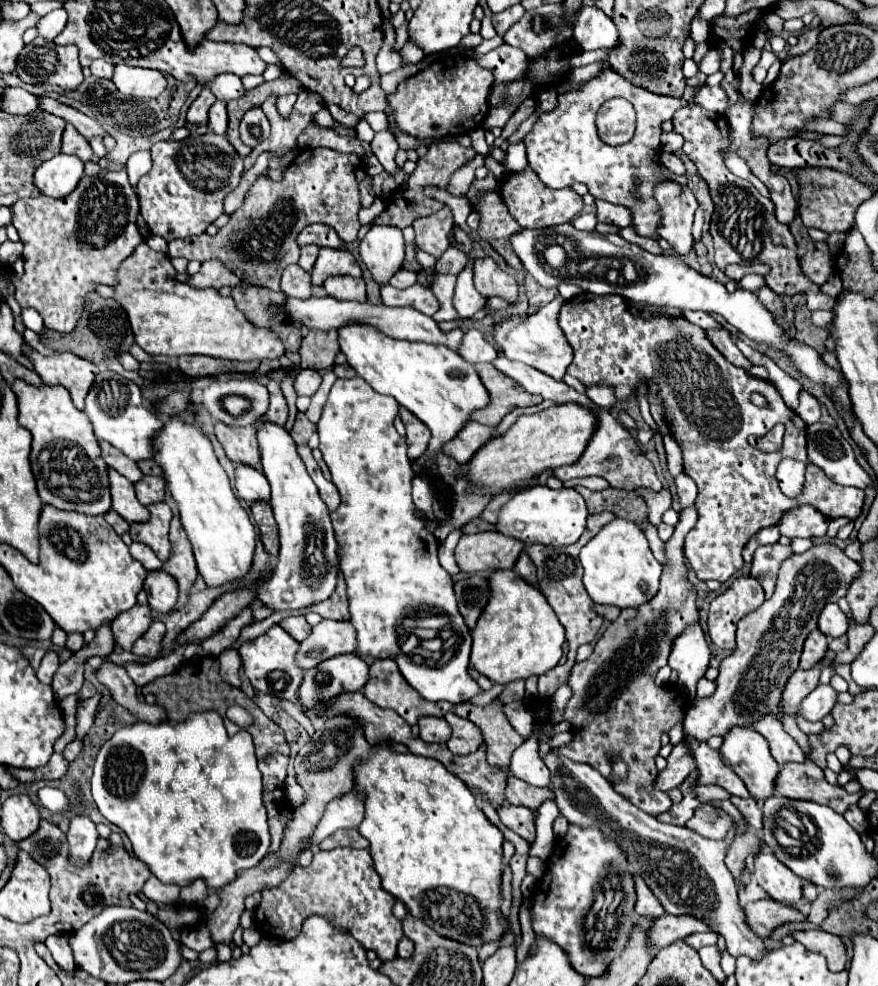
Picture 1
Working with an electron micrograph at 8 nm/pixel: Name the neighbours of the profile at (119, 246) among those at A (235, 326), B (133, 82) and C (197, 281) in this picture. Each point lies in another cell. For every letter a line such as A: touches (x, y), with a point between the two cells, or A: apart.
A: touches (123, 261)
B: apart
C: apart

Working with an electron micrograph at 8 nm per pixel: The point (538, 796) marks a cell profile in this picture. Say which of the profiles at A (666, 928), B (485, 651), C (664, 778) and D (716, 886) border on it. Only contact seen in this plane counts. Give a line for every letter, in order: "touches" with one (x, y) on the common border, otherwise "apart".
A: apart
B: apart
C: apart
D: touches (553, 792)

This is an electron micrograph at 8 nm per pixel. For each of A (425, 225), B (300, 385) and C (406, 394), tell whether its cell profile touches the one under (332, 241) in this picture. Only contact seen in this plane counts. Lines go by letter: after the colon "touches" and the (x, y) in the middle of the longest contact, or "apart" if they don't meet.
A: apart
B: apart
C: apart

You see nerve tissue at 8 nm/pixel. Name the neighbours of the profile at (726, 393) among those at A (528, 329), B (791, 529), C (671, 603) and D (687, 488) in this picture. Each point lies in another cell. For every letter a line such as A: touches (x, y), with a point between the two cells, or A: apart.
A: touches (565, 337)
B: touches (804, 505)
C: touches (691, 529)
D: touches (695, 484)

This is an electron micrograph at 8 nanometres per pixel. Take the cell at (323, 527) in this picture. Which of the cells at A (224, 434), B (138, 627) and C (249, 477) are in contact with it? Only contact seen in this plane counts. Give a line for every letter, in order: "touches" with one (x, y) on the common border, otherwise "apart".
A: touches (259, 448)
B: apart
C: touches (269, 485)

